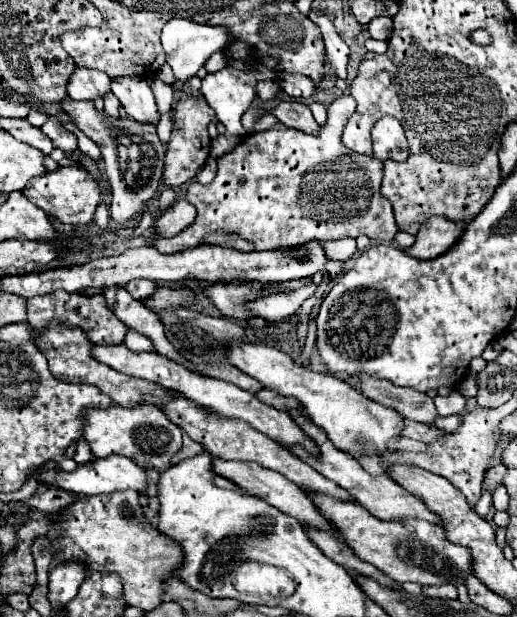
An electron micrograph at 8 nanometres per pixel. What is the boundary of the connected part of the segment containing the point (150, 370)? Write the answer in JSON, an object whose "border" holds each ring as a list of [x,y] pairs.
{"border":[[[96,344],[94,350],[92,350],[92,356],[98,362],[102,362],[102,364],[106,364],[106,366],[122,372],[122,374],[144,378],[144,380],[156,382],[156,384],[160,384],[160,386],[164,386],[168,390],[176,390],[176,392],[184,394],[186,398],[190,398],[192,402],[196,402],[200,406],[206,406],[206,408],[218,412],[224,418],[242,420],[242,422],[254,426],[254,430],[266,434],[268,438],[272,438],[274,442],[278,442],[282,446],[302,446],[312,458],[318,458],[316,442],[300,430],[300,426],[290,418],[288,412],[276,410],[276,408],[264,404],[264,402],[256,400],[256,396],[252,396],[250,392],[246,392],[246,390],[242,390],[242,388],[238,388],[234,384],[228,384],[224,380],[192,372],[186,366],[182,366],[182,364],[178,364],[178,362],[158,354],[158,352],[134,352],[134,350],[126,348],[124,344],[116,344],[116,346],[98,346]]]}

